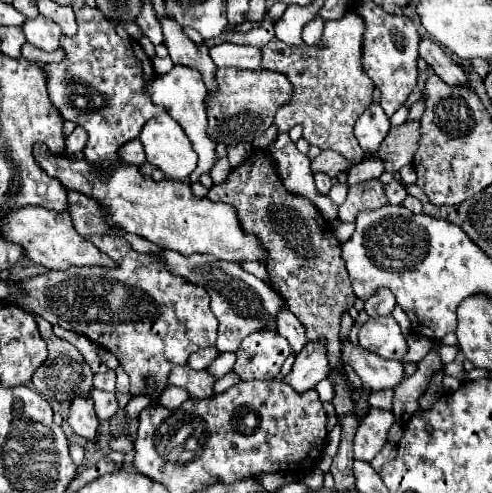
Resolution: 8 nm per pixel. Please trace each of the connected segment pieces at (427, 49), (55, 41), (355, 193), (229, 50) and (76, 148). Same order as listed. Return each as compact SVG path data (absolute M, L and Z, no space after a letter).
M421 39L419 41L419 57L423 57L427 61L427 65L447 85L469 85L463 69L433 39Z
M35 17L35 19L27 19L23 23L23 31L29 43L37 45L43 51L55 51L59 47L59 37L61 37L61 29L55 21L49 21L47 17Z
M369 179L349 187L347 199L339 205L339 221L355 221L359 211L365 209L379 209L387 203L385 185L379 179Z
M219 43L209 49L209 55L217 67L235 67L235 69L261 69L261 51L251 45L233 45Z
M75 127L75 131L65 139L65 151L67 153L81 153L87 143L87 133L81 127Z

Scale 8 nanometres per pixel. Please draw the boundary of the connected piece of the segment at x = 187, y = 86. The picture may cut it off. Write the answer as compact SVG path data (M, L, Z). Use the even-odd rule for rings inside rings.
M175 65L169 73L165 75L157 75L157 79L147 87L147 93L151 95L155 105L163 105L165 111L179 121L179 125L183 127L183 131L187 133L187 137L193 143L193 149L199 155L199 163L197 169L189 175L189 179L195 183L199 181L201 173L211 171L213 163L215 163L215 143L209 139L207 135L207 111L205 111L205 95L207 95L207 87L201 81L201 73L197 69L189 69L185 65Z

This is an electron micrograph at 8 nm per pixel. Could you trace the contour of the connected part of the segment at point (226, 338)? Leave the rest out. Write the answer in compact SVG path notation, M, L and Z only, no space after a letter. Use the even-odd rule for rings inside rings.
M163 251L159 253L163 263L169 267L171 273L185 277L191 283L203 285L211 295L211 311L219 321L219 337L215 349L223 351L237 351L241 341L257 331L257 329L275 329L275 315L285 305L277 291L273 291L265 281L257 279L255 275L243 271L237 263L227 263L217 257L209 255L181 255L177 251Z

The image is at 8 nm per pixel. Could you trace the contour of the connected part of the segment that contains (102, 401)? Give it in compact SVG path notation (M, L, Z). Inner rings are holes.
M95 389L95 391L91 393L91 397L93 397L95 413L97 413L99 419L97 437L95 438L97 444L100 440L102 428L105 422L107 419L115 417L115 413L119 411L119 405L117 405L117 397L115 397L115 393L107 393L107 391L99 391L99 389Z

